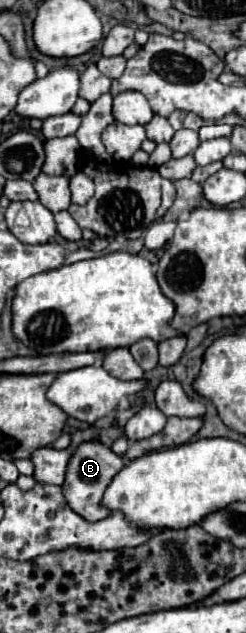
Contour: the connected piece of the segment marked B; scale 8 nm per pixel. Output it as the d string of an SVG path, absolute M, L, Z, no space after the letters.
M84 441L78 445L76 453L70 457L70 463L66 467L66 479L62 483L62 493L66 503L70 503L70 509L78 515L82 515L88 521L100 521L110 515L108 509L100 507L100 499L112 481L112 477L124 467L124 461L120 455L116 455L110 447L106 447L100 441Z

